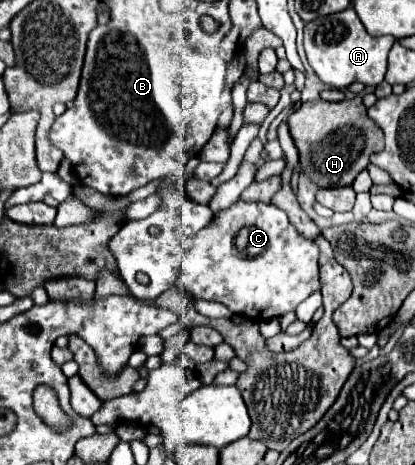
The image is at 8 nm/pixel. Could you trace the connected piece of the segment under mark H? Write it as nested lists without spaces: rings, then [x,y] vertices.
[[[360,96],[342,102],[326,102],[322,98],[304,102],[290,114],[290,134],[300,154],[302,172],[318,188],[352,186],[354,178],[368,166],[370,154],[384,148],[384,134],[368,118]]]

